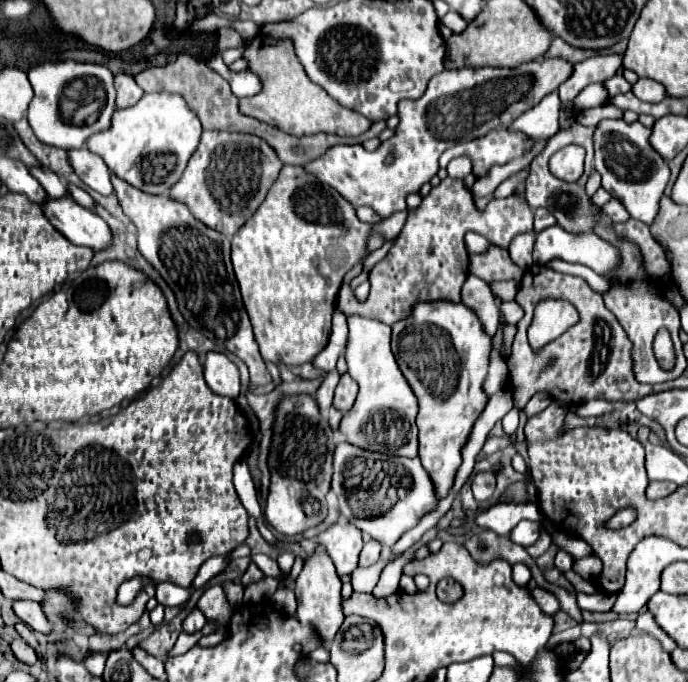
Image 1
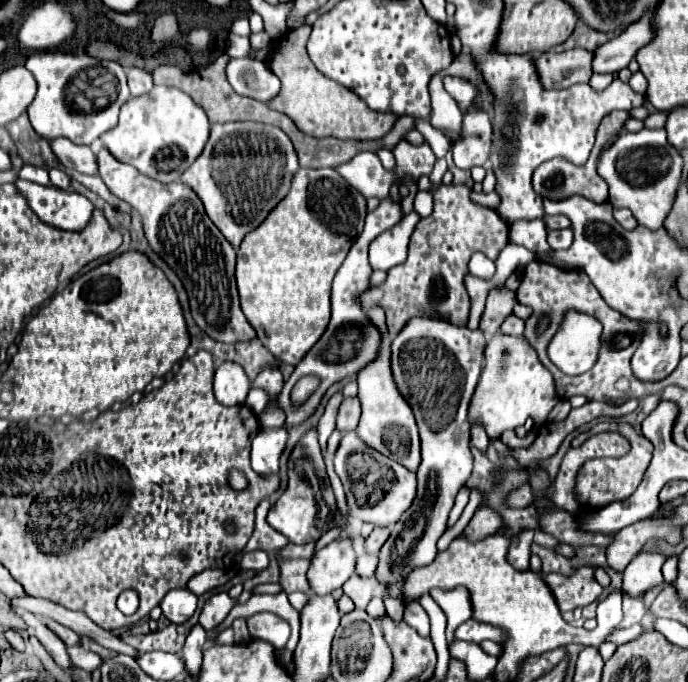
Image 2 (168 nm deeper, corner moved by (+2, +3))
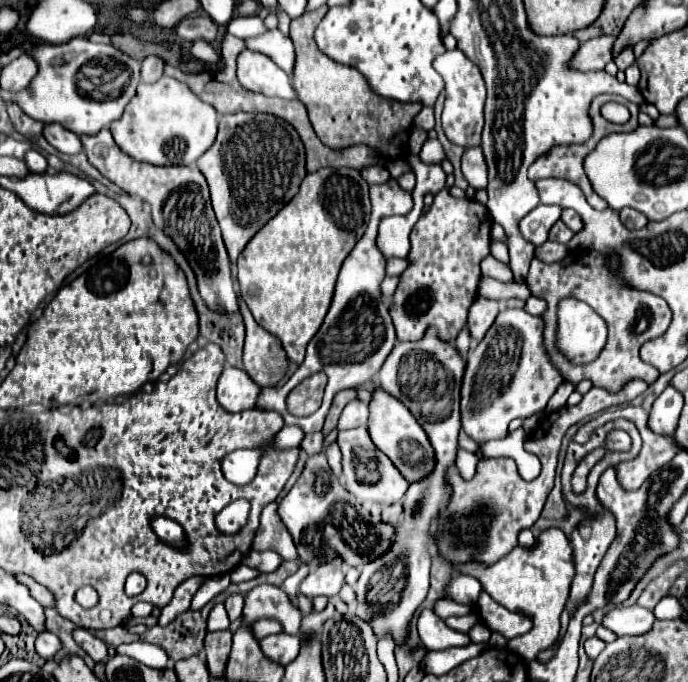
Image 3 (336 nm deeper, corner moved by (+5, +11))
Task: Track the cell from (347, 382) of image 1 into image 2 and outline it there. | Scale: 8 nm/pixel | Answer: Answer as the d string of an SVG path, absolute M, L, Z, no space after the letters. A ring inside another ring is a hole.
M345 398L341 408L339 408L339 416L337 416L337 430L343 434L355 430L359 424L359 416L361 416L359 400L357 398Z

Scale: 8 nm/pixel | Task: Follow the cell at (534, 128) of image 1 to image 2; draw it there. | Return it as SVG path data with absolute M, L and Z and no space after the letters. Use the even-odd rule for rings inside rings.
M415 118L415 128L427 140L437 159L444 158L449 148L457 140L455 138L449 138L441 131L434 129L427 119Z

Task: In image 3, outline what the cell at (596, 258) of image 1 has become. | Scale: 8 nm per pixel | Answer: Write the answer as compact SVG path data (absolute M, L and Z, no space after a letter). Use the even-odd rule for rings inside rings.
M560 220L550 228L550 236L548 240L556 240L556 242L568 242L574 236L574 232L570 232L570 228L566 228L566 224L562 224Z

